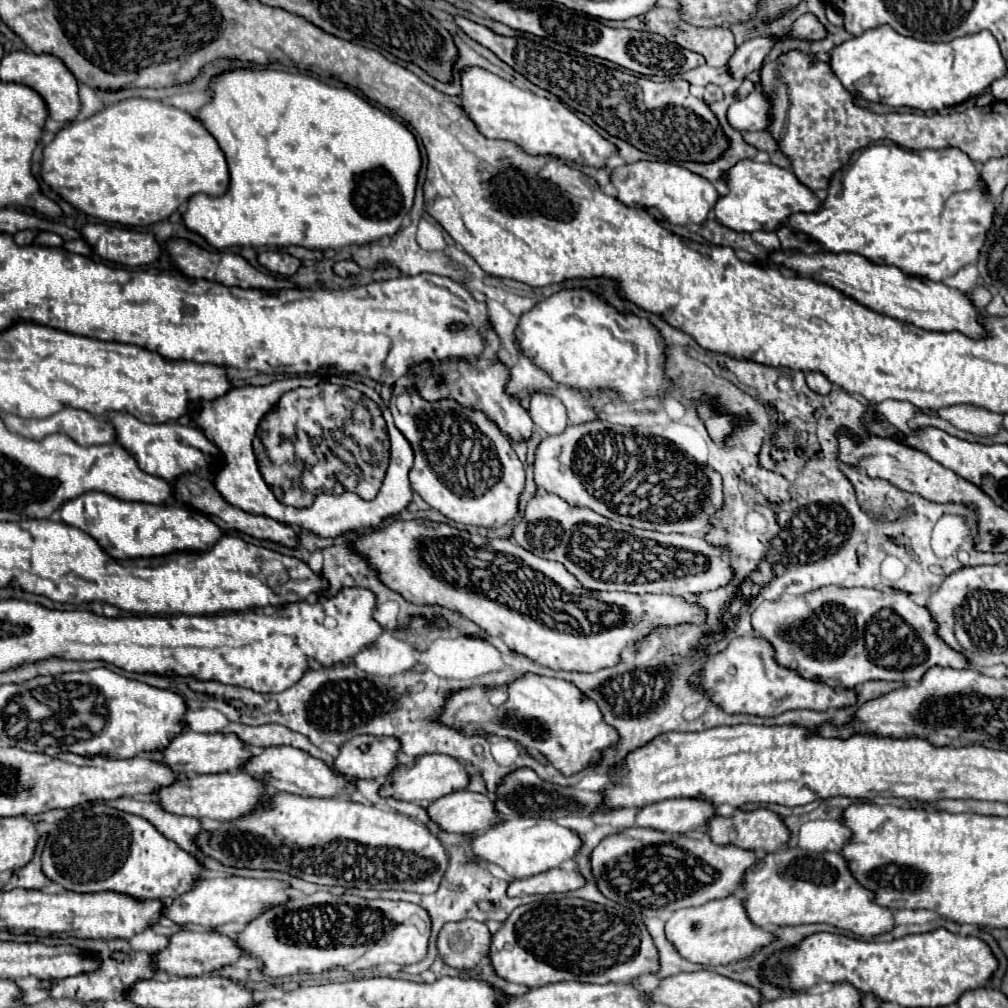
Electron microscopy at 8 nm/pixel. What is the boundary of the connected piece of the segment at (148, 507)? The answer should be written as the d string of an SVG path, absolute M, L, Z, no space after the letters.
M87 492L75 500L69 500L61 506L59 514L67 524L99 540L99 544L103 544L103 548L119 560L169 556L171 552L205 552L223 536L215 522L185 506L173 502L125 502L103 492Z

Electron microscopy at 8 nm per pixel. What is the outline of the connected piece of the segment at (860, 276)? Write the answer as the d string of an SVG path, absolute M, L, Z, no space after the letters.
M777 250L777 252L769 254L769 264L787 268L799 276L817 278L823 284L839 290L843 296L847 296L879 314L897 318L901 322L911 322L925 330L937 330L937 332L959 330L971 338L979 338L985 332L985 328L977 322L979 310L967 300L967 296L963 292L949 288L943 282L931 282L927 278L907 276L895 266L873 264L859 254L833 254L833 252L787 254L783 250Z

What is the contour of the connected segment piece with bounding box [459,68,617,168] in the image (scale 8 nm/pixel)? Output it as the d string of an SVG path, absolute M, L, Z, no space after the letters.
M471 68L463 72L461 84L463 94L459 96L459 100L463 102L469 118L479 126L479 132L483 132L487 138L509 140L521 146L527 154L549 154L591 168L605 168L607 160L617 154L615 144L605 140L595 128L583 122L559 100L539 98L533 92L523 90L513 82L507 82L483 68Z

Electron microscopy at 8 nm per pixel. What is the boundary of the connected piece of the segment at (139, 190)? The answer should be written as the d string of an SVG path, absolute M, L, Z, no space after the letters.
M127 98L121 102L115 102L111 106L107 106L103 112L85 118L83 122L71 122L69 126L65 126L51 144L47 144L43 148L43 170L41 170L43 180L49 184L49 188L57 194L61 194L67 202L71 202L75 208L83 210L89 216L95 216L103 222L117 222L123 226L149 226L161 220L167 220L183 202L187 202L193 194L207 194L207 196L223 196L229 190L229 168L223 156L223 150L219 148L217 140L213 138L213 134L189 112L179 110L175 106L163 104L159 100L149 100L149 98Z

